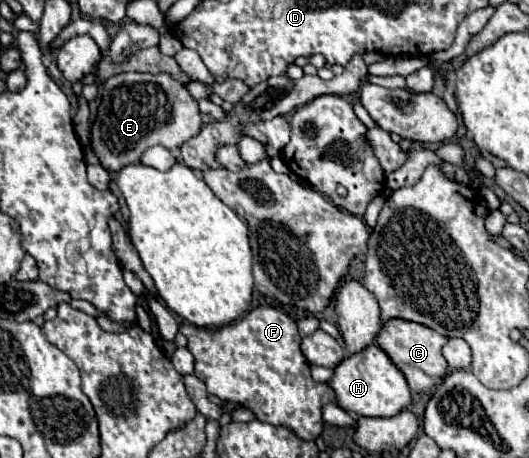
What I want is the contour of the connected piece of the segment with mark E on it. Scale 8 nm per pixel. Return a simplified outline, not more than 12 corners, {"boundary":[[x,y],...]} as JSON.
{"boundary":[[166,73],[108,77],[92,149],[110,173],[202,127]]}

